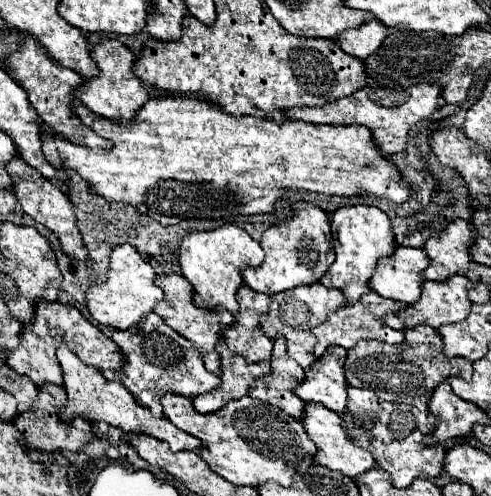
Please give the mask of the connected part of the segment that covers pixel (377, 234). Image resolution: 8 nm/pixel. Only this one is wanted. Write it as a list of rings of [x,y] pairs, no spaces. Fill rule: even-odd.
[[[351,206],[351,208],[339,208],[331,214],[331,230],[337,258],[325,272],[325,278],[321,278],[321,284],[327,288],[341,290],[343,296],[351,304],[355,304],[361,300],[363,294],[371,292],[369,280],[375,274],[379,260],[391,256],[397,248],[391,222],[389,216],[375,206]]]

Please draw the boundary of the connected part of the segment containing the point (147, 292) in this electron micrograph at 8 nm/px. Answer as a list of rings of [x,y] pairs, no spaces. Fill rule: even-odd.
[[[121,244],[111,252],[111,270],[107,282],[87,290],[87,308],[99,324],[115,330],[129,330],[141,324],[143,316],[153,312],[155,304],[165,298],[165,292],[155,284],[155,280],[157,274],[151,264],[131,244]]]

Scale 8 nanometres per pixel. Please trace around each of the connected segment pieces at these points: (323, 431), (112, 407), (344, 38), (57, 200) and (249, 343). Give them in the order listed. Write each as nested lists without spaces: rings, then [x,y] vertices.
[[[311,402],[305,406],[305,418],[301,420],[309,438],[317,444],[317,462],[329,470],[337,470],[349,478],[361,476],[365,472],[369,472],[371,468],[375,468],[375,458],[359,448],[357,444],[353,444],[353,440],[347,436],[345,428],[343,428],[343,420],[333,414],[331,410],[325,410],[325,406],[313,406]]]
[[[61,346],[57,350],[57,358],[59,358],[59,364],[61,364],[61,370],[63,370],[63,380],[65,380],[65,390],[67,390],[67,396],[69,396],[69,402],[67,406],[61,410],[61,418],[75,418],[75,416],[81,416],[85,418],[87,422],[109,422],[111,426],[115,428],[121,428],[123,432],[131,432],[131,434],[147,434],[147,436],[153,436],[157,440],[163,440],[171,446],[173,452],[181,452],[181,450],[201,450],[203,444],[201,440],[197,442],[197,438],[193,438],[191,434],[185,434],[183,430],[179,430],[177,426],[173,426],[169,420],[165,418],[153,418],[149,414],[149,410],[145,410],[143,406],[139,406],[133,398],[133,394],[129,394],[121,382],[109,382],[103,378],[103,374],[93,368],[93,366],[87,366],[83,364],[73,352],[67,350],[67,346]]]
[[[373,18],[357,30],[345,30],[345,34],[337,38],[337,44],[341,46],[343,52],[365,60],[377,52],[377,48],[383,44],[387,34],[389,34],[389,28]]]
[[[13,158],[9,162],[9,174],[13,178],[13,184],[15,184],[15,196],[17,200],[21,202],[23,210],[35,220],[35,222],[41,222],[45,224],[49,230],[53,230],[57,234],[57,238],[61,240],[63,248],[65,248],[65,254],[77,258],[77,260],[87,260],[89,252],[83,244],[83,238],[81,238],[81,230],[77,226],[77,216],[75,216],[75,206],[73,202],[67,198],[67,194],[57,188],[53,182],[45,180],[41,174],[37,174],[37,170],[33,170],[27,162],[23,162],[21,158]]]
[[[243,286],[237,294],[237,302],[241,310],[235,316],[235,324],[229,330],[223,330],[223,340],[247,362],[269,362],[273,342],[263,334],[261,320],[269,314],[271,298]]]

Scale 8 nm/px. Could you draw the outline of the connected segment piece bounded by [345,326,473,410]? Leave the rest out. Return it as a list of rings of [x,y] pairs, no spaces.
[[[417,326],[415,330],[405,330],[405,344],[389,346],[385,342],[359,342],[347,352],[347,380],[355,388],[369,388],[381,400],[411,404],[419,410],[429,410],[429,400],[435,388],[447,382],[451,376],[469,380],[473,376],[473,364],[467,358],[447,358],[443,354],[443,338],[435,328]]]

